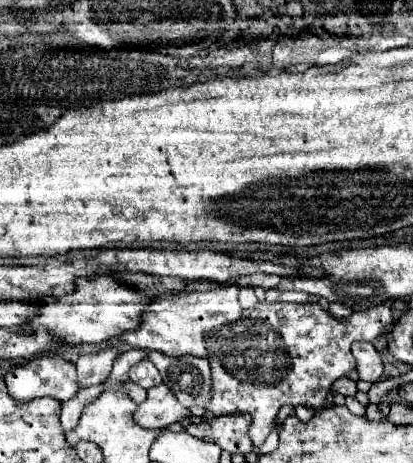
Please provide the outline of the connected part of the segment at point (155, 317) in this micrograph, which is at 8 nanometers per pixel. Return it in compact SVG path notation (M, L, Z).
M235 285L163 295L147 307L143 327L139 327L139 331L127 331L127 335L119 335L119 339L131 347L159 351L169 357L189 353L209 359L211 401L205 411L217 417L249 413L249 435L257 447L263 445L285 403L303 403L313 411L321 411L327 403L333 381L355 369L351 343L373 341L393 323L387 305L355 311L347 323L339 323L317 303L261 301L253 309L241 309L237 295L239 287Z

